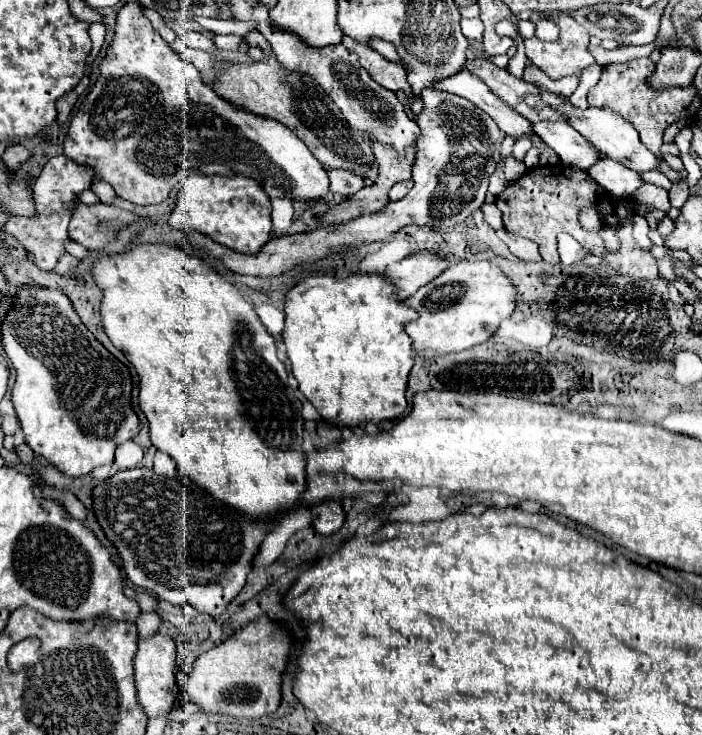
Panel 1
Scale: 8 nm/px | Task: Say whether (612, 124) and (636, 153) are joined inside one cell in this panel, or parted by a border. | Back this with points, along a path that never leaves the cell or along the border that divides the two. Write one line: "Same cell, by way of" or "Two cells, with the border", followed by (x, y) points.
Same cell, by way of (622, 144)

